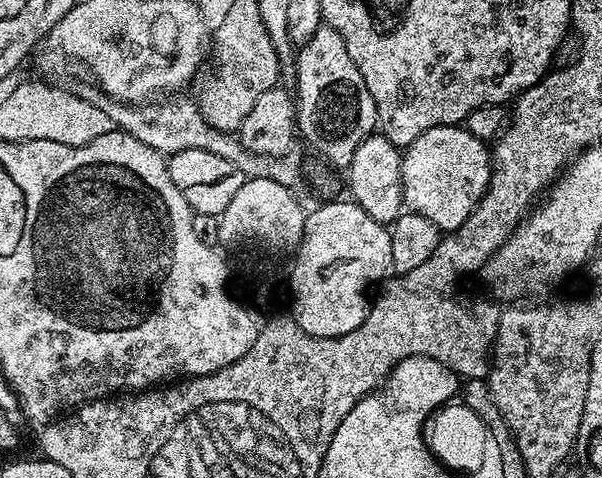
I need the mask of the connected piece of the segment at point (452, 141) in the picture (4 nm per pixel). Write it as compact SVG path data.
M463 125L439 126L422 132L418 140L403 147L401 192L403 205L413 214L426 216L441 230L457 230L480 203L492 175L489 147Z

